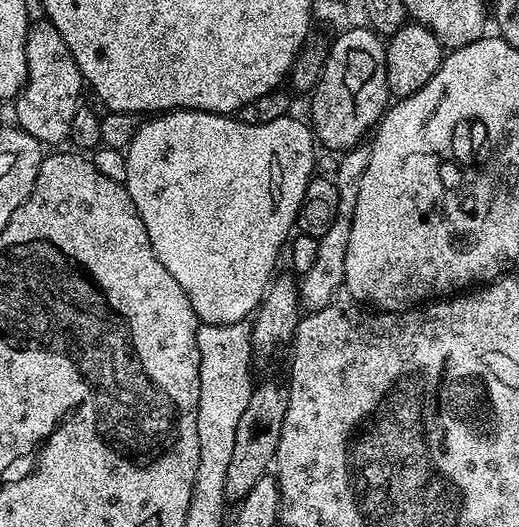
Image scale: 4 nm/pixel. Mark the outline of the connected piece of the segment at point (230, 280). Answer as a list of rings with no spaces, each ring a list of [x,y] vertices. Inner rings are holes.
[[[173,110],[145,119],[148,121],[145,124],[143,121],[137,127],[134,138],[127,146],[124,184],[146,226],[146,234],[150,234],[158,262],[162,262],[162,266],[166,266],[166,270],[170,270],[170,275],[178,281],[178,286],[186,290],[186,298],[190,298],[190,306],[194,306],[194,314],[200,324],[239,324],[247,321],[264,301],[264,293],[274,279],[276,259],[282,256],[293,235],[296,215],[302,206],[302,194],[306,194],[306,186],[313,178],[312,167],[316,164],[316,148],[318,149],[311,127],[305,121],[303,124],[302,121],[295,120],[294,116],[289,114],[274,118],[274,122],[266,122],[263,126],[250,126],[232,114]]]

